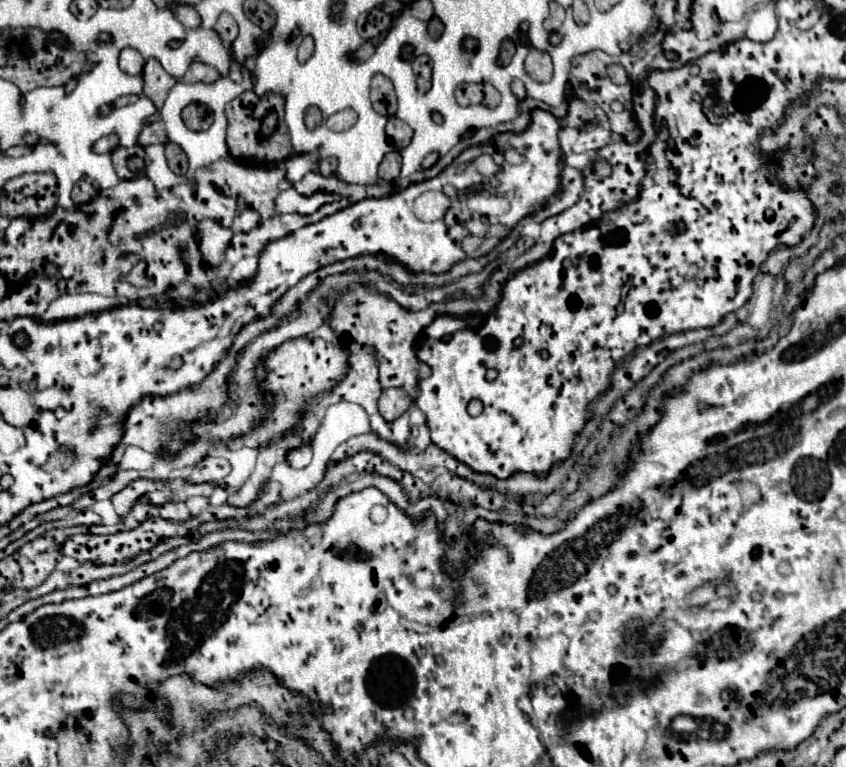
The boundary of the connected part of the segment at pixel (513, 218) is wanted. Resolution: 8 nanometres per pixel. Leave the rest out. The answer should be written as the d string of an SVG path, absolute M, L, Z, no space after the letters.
M535 110L531 114L531 124L523 134L499 134L501 140L501 148L513 148L517 150L521 156L525 156L523 164L513 166L513 186L507 192L509 202L511 202L511 210L507 214L501 216L501 224L507 228L517 226L517 222L529 214L533 214L535 210L547 206L551 202L551 198L559 192L561 188L561 144L559 144L559 130L561 124L559 120L543 110Z

